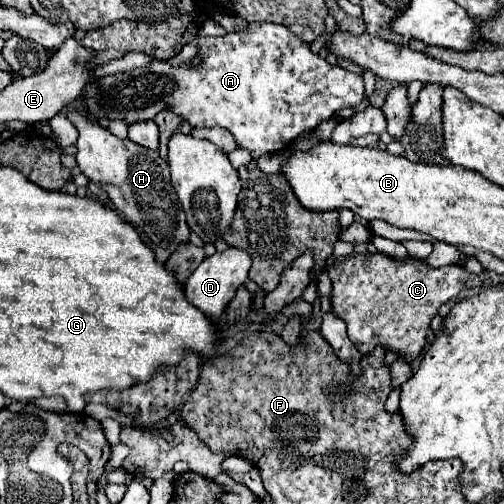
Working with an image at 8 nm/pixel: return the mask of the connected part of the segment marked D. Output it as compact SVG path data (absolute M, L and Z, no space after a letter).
M229 248L229 250L221 252L221 254L213 254L213 256L205 258L199 264L199 268L189 276L189 280L185 284L185 298L195 308L199 308L213 324L217 324L219 318L221 318L221 314L223 314L223 310L233 300L237 288L241 284L245 284L249 266L251 266L249 254L243 252L243 250L239 250L239 248Z

